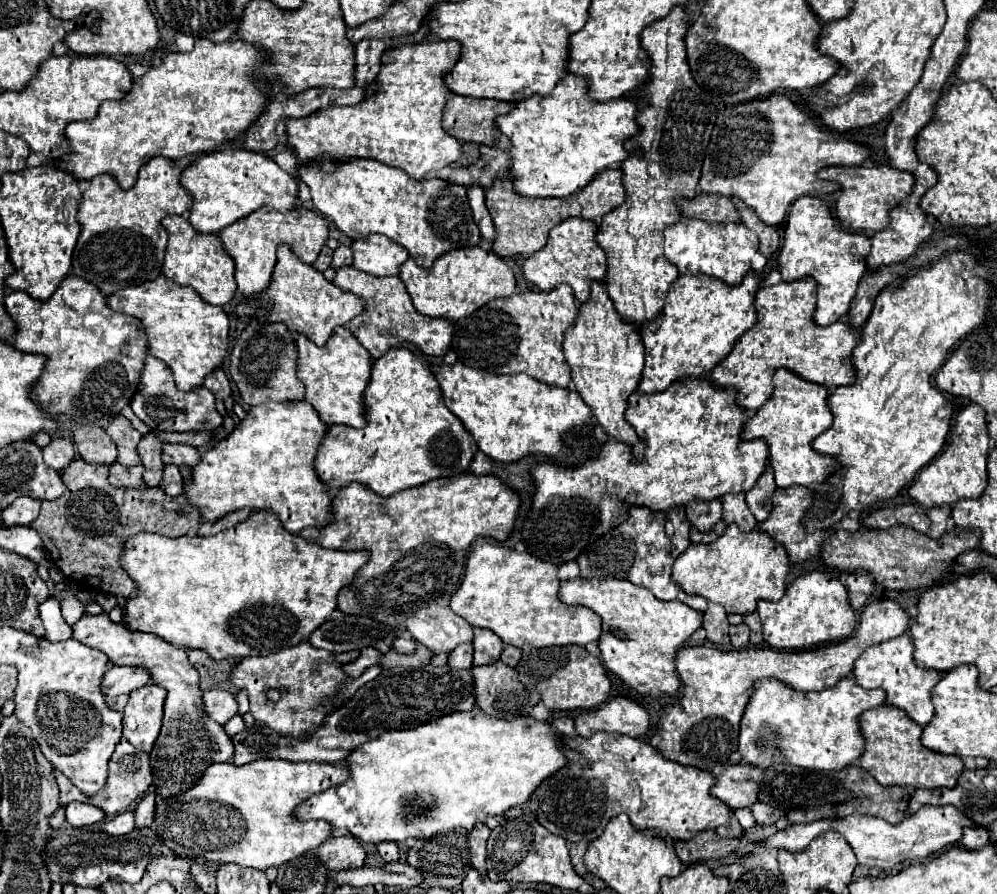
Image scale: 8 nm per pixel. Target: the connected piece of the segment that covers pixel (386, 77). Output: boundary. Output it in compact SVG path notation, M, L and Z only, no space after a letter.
M423 41L415 45L399 45L387 49L383 53L383 65L377 75L379 89L375 91L373 97L353 107L329 107L303 119L287 119L287 137L291 147L297 151L299 163L307 163L323 155L329 155L333 159L365 157L365 159L381 161L391 167L399 167L411 179L421 181L429 173L439 171L449 163L457 161L463 155L461 151L463 143L445 133L445 129L441 127L441 119L443 119L443 107L451 97L451 91L445 85L445 73L453 69L459 57L461 57L461 43L455 41Z

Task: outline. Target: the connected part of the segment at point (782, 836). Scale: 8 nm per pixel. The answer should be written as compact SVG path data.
M923 805L915 815L903 819L897 825L889 825L887 821L883 821L879 817L861 815L861 813L841 817L841 819L823 819L823 821L805 823L805 825L791 825L763 841L757 841L753 845L753 849L755 851L785 849L789 853L797 853L797 851L805 849L811 843L811 839L815 839L817 835L835 831L845 837L845 841L851 845L851 849L861 865L877 867L877 869L891 869L899 863L915 863L919 859L929 857L931 853L937 853L949 845L959 843L963 837L961 829L967 825L975 825L975 823L971 819L967 819L965 815L961 815L961 811L957 811L957 807L953 807L953 805L941 805L941 807Z

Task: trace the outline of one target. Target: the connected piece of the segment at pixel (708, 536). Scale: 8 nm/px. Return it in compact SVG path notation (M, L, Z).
M719 521L717 527L713 527L713 531L697 531L695 527L690 527L690 541L691 543L713 543L723 531L725 531L725 521Z

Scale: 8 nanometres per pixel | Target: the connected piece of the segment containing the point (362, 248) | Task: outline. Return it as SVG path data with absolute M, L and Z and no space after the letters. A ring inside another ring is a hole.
M369 235L353 245L353 267L375 277L399 275L399 267L409 259L409 251L393 243L387 235Z

